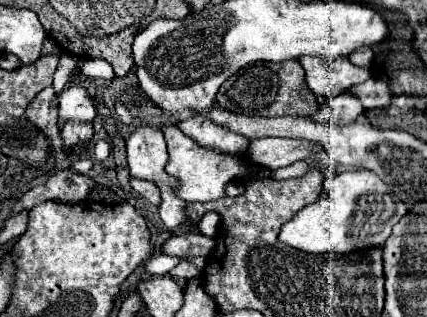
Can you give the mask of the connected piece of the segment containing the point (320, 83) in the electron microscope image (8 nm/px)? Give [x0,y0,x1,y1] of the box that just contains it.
[298,57,372,99]

